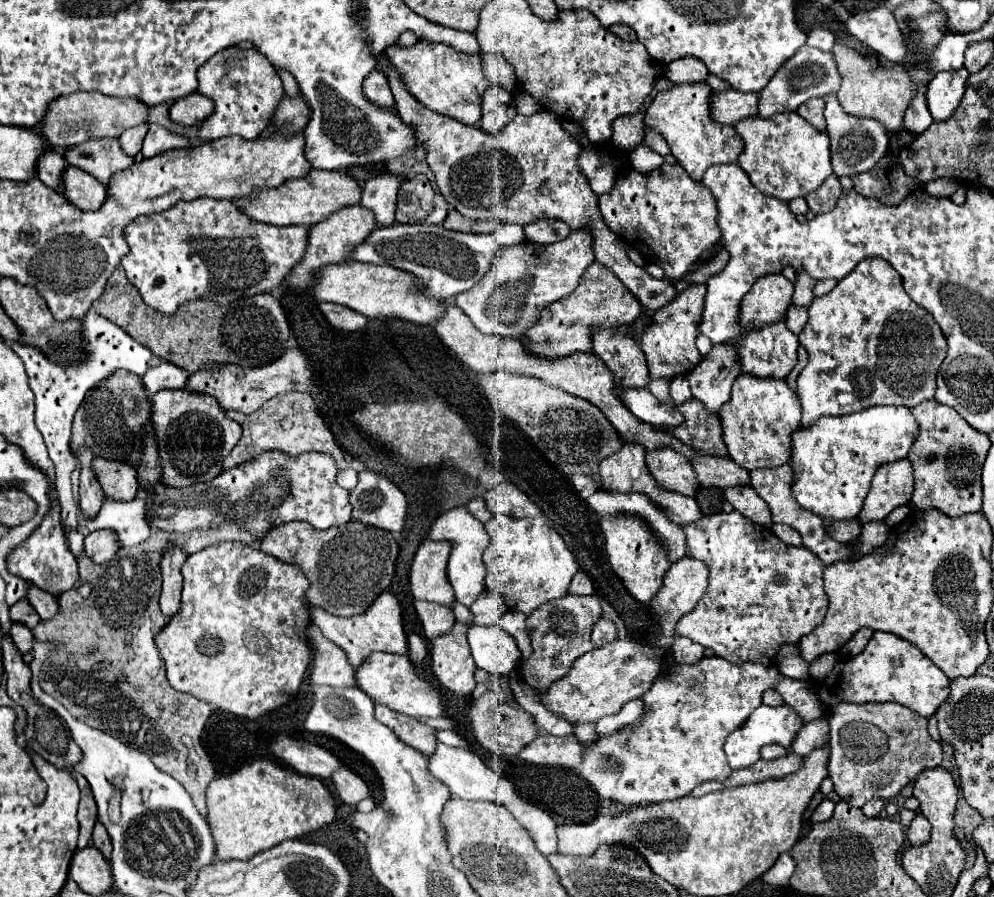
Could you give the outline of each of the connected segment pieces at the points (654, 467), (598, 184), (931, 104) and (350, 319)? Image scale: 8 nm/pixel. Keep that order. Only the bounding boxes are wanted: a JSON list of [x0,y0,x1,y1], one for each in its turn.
[[646,446,700,496],[578,144,630,194],[928,70,968,122],[318,302,366,332]]

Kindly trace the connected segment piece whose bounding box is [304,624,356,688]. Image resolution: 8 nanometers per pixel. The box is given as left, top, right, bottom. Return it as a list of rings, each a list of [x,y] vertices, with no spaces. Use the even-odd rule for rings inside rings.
[[[316,624],[306,626],[306,638],[314,646],[314,662],[312,662],[312,684],[326,684],[334,688],[356,686],[354,668],[348,662],[346,652],[330,642]]]

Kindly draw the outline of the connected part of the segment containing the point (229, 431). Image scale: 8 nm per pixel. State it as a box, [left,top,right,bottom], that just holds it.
[152,390,242,488]

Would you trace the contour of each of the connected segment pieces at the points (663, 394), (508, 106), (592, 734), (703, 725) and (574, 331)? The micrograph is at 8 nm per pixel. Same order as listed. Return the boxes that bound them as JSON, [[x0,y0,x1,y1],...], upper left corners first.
[[648,378,674,406],[482,86,516,134],[574,722,598,746],[582,656,825,806],[518,262,642,360]]

